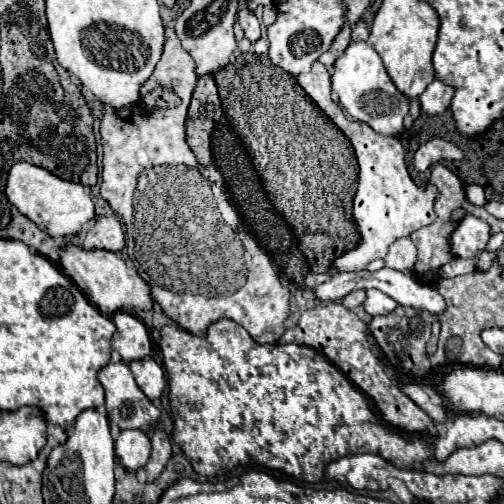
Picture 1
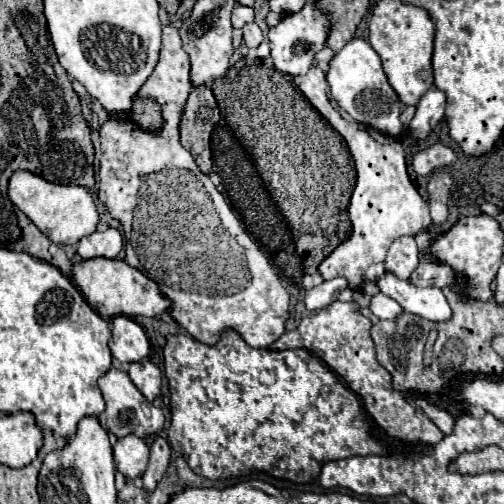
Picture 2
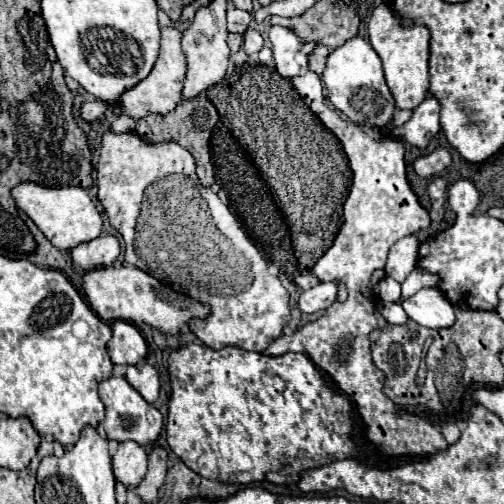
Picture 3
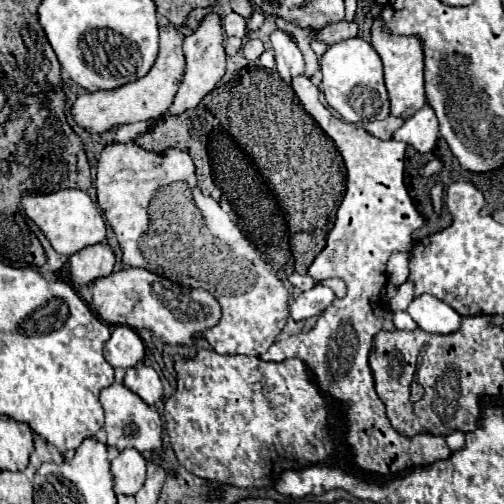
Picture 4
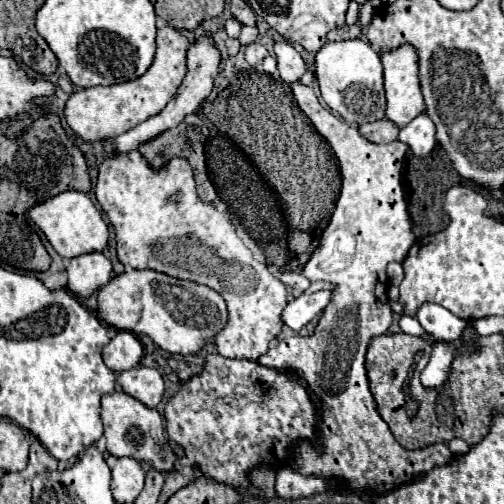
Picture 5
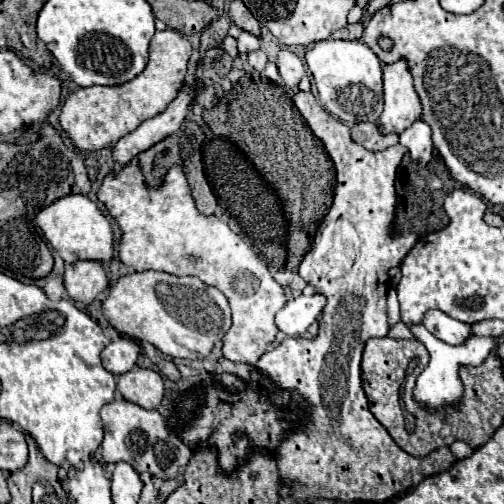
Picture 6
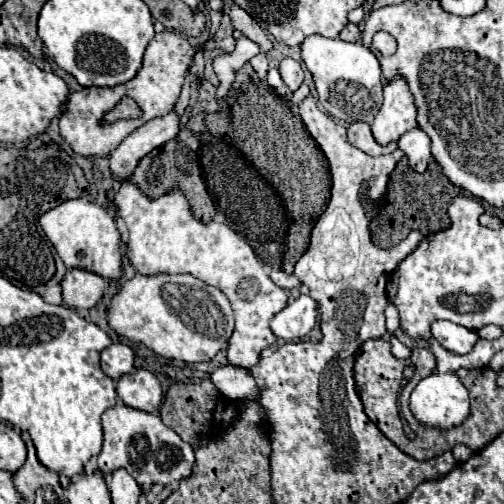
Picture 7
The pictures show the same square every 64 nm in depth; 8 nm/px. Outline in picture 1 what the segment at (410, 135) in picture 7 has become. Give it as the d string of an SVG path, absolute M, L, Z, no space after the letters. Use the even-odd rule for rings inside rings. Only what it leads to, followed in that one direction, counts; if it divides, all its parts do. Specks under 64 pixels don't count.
M434 80L418 100L426 116L438 116L448 108L452 100L452 88L448 88L446 84L440 84L440 80Z

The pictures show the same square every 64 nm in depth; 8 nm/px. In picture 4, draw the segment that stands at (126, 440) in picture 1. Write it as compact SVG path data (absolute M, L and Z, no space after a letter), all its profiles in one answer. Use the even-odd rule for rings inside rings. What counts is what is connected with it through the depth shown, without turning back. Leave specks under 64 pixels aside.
M126 448L112 460L112 476L114 476L114 492L124 496L134 496L146 478L146 460L134 448Z

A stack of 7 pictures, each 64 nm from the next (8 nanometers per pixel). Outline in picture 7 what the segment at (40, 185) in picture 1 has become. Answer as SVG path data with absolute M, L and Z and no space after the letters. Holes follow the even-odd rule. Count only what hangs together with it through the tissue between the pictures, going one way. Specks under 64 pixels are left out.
M84 198L68 200L40 216L40 226L54 244L58 256L64 260L66 268L82 268L108 280L122 280L124 276L120 252L122 234L118 232L114 218L104 208Z

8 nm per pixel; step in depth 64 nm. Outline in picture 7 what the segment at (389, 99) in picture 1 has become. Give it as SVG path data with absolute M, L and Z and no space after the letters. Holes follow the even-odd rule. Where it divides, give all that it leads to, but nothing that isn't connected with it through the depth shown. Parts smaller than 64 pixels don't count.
M312 34L300 44L300 56L310 70L320 104L324 110L346 124L372 122L382 104L382 74L378 58L360 42L344 42L340 38L324 38Z

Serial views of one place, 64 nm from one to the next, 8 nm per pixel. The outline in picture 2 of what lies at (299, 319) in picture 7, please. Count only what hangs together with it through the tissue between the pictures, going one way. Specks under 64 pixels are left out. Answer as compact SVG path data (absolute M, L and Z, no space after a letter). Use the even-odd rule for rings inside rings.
M336 278L336 280L322 282L320 286L314 286L312 290L306 292L306 296L304 296L304 306L306 306L310 312L322 310L322 308L326 308L328 304L332 304L344 288L346 288L346 280L344 280L344 278Z

